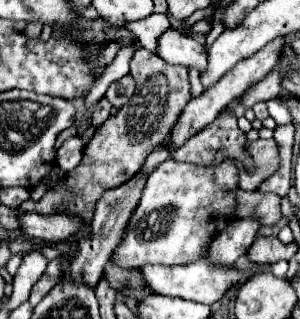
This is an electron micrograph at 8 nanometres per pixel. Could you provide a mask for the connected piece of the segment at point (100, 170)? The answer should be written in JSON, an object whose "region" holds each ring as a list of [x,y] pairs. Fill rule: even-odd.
{"region":[[[138,48],[130,60],[130,76],[136,82],[134,96],[126,106],[122,106],[114,116],[110,116],[96,132],[94,138],[84,148],[82,162],[66,176],[64,184],[60,188],[54,188],[52,192],[46,192],[46,196],[40,202],[24,202],[20,210],[24,212],[42,212],[52,214],[52,208],[60,204],[60,196],[76,196],[76,204],[72,204],[72,212],[80,212],[84,222],[92,222],[94,218],[94,206],[98,198],[104,194],[104,190],[118,188],[120,184],[128,182],[134,174],[140,172],[146,156],[164,142],[164,136],[170,134],[172,126],[180,118],[184,106],[188,104],[190,96],[190,82],[188,82],[188,70],[180,66],[170,66],[160,56],[150,54],[146,48]]]}

